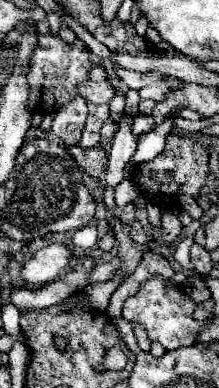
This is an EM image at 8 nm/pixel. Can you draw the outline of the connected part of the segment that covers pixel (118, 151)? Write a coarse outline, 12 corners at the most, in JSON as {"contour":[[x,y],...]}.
{"contour":[[133,116],[119,120],[109,152],[103,204],[115,210],[113,190],[123,180],[123,166],[135,154]]}

